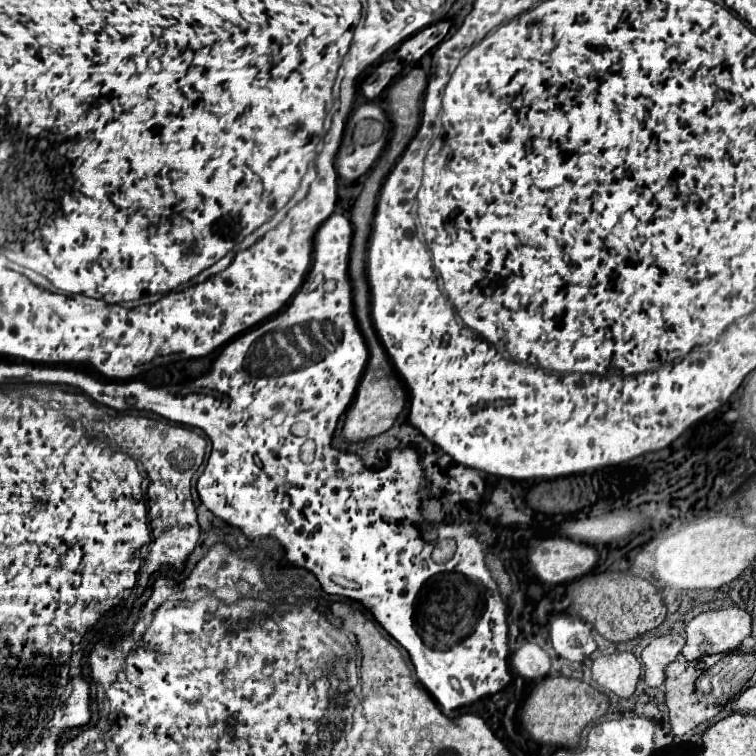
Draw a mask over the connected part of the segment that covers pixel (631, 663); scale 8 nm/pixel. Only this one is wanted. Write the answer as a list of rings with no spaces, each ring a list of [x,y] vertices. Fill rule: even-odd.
[[[631,651],[597,657],[593,661],[593,681],[619,695],[621,699],[633,695],[639,675],[641,665]]]

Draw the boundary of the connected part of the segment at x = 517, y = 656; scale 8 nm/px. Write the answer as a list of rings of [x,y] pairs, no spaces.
[[[535,643],[521,645],[509,659],[511,669],[525,679],[543,679],[549,673],[549,655]]]

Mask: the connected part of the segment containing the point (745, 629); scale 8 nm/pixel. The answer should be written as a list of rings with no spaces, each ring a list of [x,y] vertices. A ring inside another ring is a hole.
[[[739,607],[707,611],[689,621],[685,633],[687,641],[681,653],[687,661],[695,661],[703,655],[737,649],[751,635],[751,617]]]

